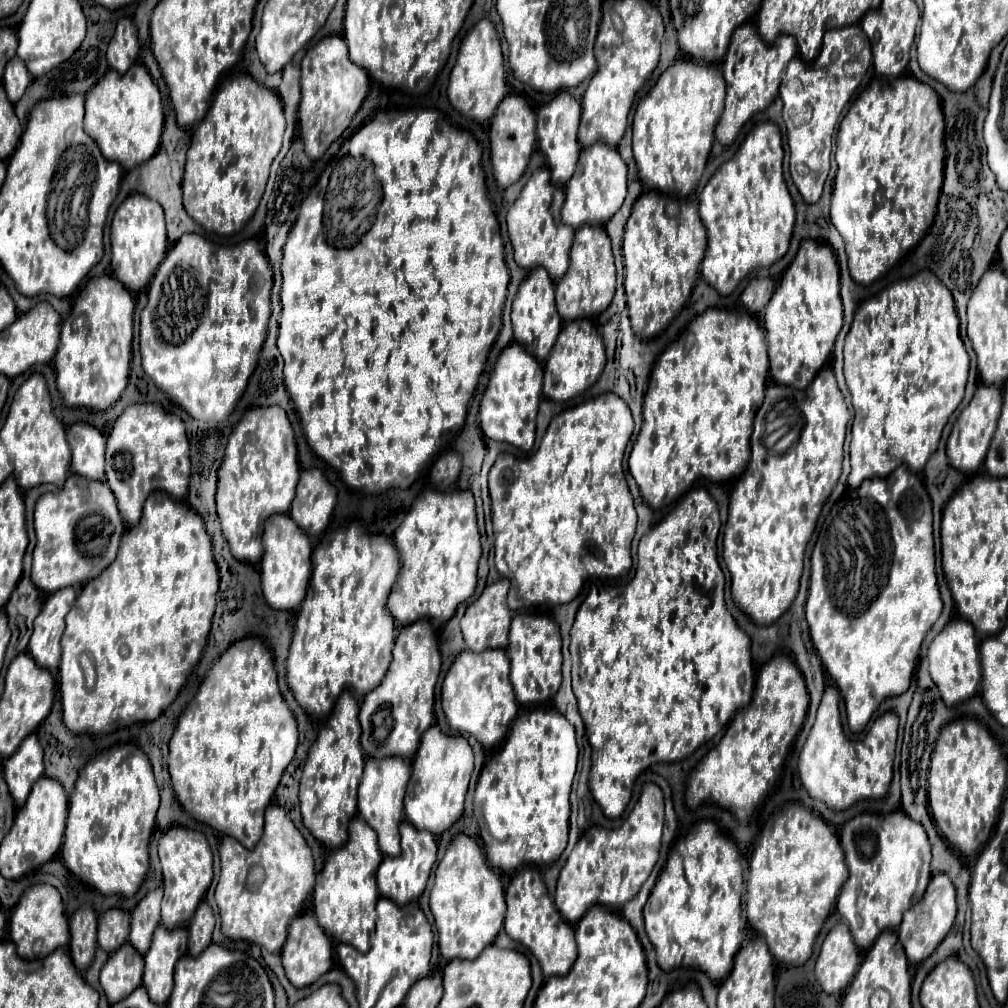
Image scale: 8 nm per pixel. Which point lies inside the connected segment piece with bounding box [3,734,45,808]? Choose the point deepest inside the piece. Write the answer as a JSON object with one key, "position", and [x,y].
{"position":[25,766]}

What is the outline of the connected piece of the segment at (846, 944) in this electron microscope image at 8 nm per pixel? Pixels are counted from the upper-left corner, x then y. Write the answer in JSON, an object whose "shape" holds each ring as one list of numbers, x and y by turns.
{"shape":[[837,924,825,938,815,964,815,976,823,992,843,994,861,964,859,950,851,938,847,924]]}

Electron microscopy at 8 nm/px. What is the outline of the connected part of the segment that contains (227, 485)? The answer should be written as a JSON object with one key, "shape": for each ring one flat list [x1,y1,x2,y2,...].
{"shape":[[251,408,233,428,217,480,217,516,221,532,237,560,259,564,263,524,273,514,287,514,299,480,297,446,283,408]]}

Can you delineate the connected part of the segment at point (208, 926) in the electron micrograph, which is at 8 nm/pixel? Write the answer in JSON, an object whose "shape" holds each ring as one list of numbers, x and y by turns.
{"shape":[[201,902,189,924,189,954,199,956,209,944,215,928,215,916,207,902]]}

